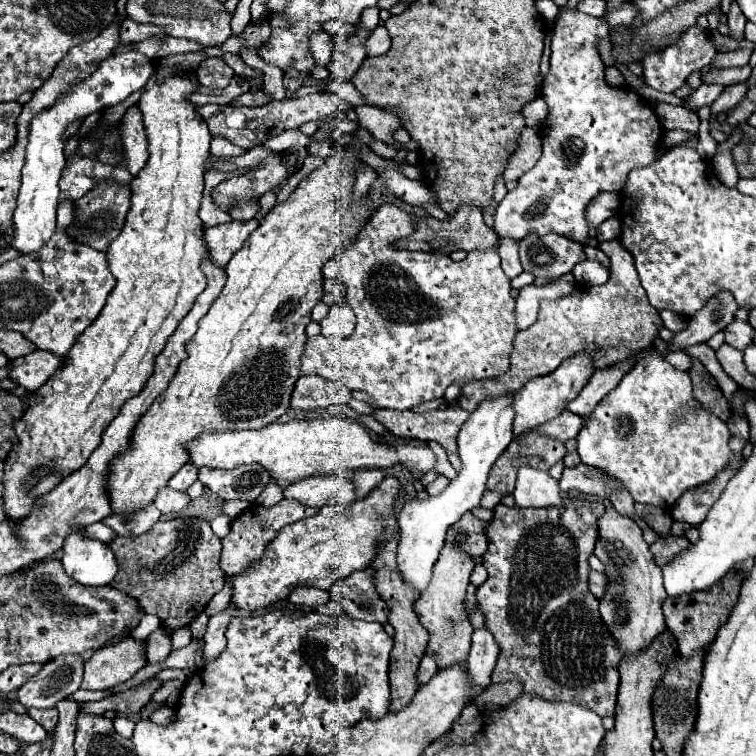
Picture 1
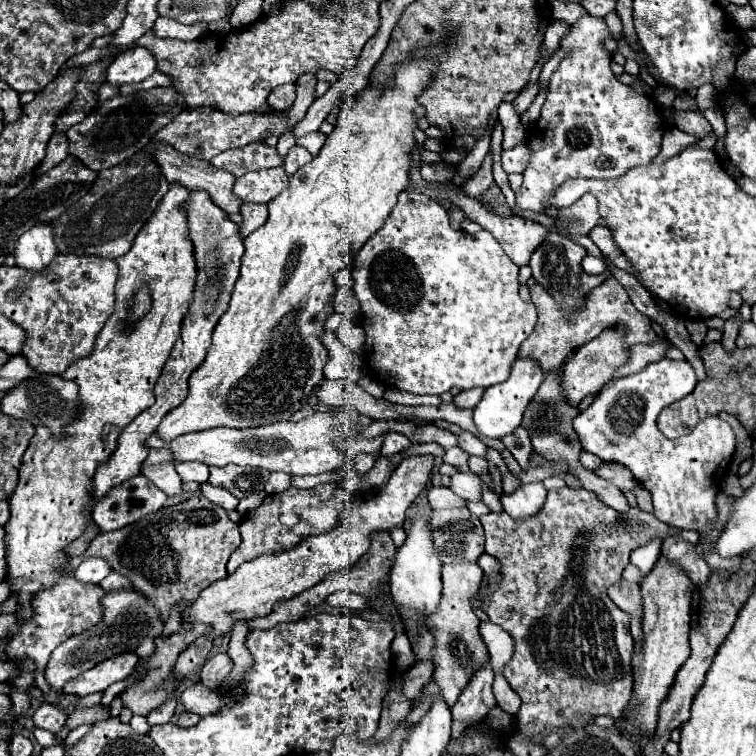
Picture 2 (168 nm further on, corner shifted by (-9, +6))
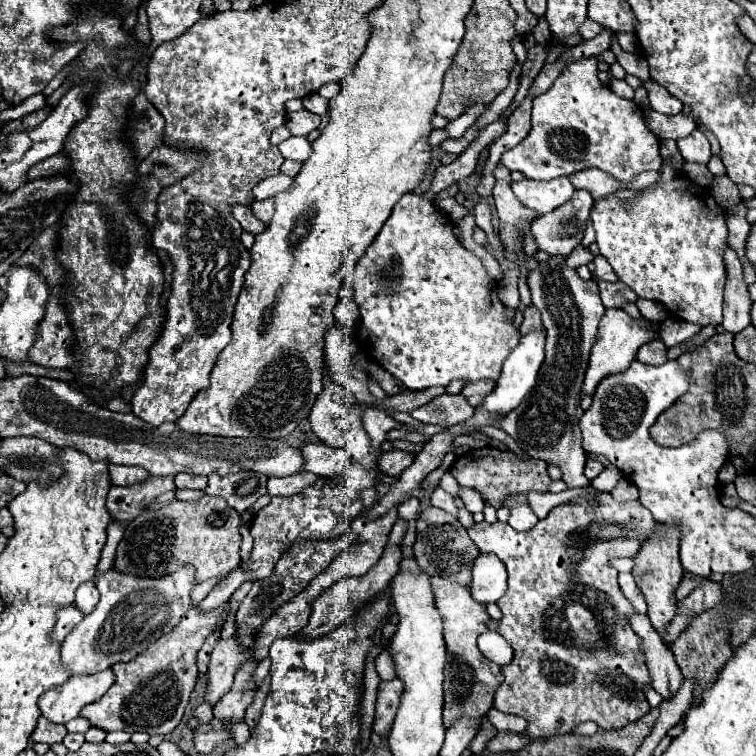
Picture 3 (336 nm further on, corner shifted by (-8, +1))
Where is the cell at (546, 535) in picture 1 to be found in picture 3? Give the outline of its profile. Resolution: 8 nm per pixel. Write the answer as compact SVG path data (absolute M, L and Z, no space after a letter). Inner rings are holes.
M587 494L587 496L575 498L575 500L567 502L567 504L559 504L559 506L555 506L547 514L547 518L539 520L537 526L533 526L527 532L517 532L509 524L503 524L503 522L495 522L495 524L481 522L481 524L473 524L467 530L471 540L477 544L477 548L483 554L495 554L505 564L505 568L509 572L509 588L497 600L497 606L503 612L501 620L497 624L497 632L501 636L505 636L505 640L513 646L515 656L513 656L513 660L507 666L503 666L505 680L503 680L503 684L495 692L495 704L493 706L497 710L505 712L505 714L517 714L517 716L525 718L527 720L525 734L531 736L533 740L537 740L537 738L549 738L549 736L555 736L555 734L569 734L581 722L587 722L587 720L597 722L599 728L605 728L605 730L623 728L625 724L631 724L631 722L639 720L649 710L649 704L647 704L647 700L643 696L643 688L651 680L649 680L649 672L645 668L645 658L643 658L643 652L641 652L641 646L639 646L641 642L637 640L637 634L629 628L629 616L635 612L635 608L623 596L623 592L621 592L621 588L617 584L617 570L611 566L609 560L619 558L619 556L637 556L637 552L641 550L643 542L647 542L651 536L655 536L655 530L657 530L657 522L653 520L651 512L641 502L637 502L637 500L635 502L619 502L611 494Z

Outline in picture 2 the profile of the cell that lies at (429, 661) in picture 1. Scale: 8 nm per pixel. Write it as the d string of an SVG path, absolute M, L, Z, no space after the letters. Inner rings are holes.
M430 661L414 663L414 667L410 667L402 679L402 695L406 695L406 699L416 699L416 695L422 693L424 685L432 679L432 673L434 665Z

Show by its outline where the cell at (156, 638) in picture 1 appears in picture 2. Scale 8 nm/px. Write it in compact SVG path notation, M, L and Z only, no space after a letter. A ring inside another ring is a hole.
M178 603L172 607L172 611L170 611L170 617L168 617L168 621L166 621L166 625L164 625L164 633L162 635L172 635L172 633L176 633L178 629L180 629L180 621L182 621L182 617L180 617L180 609L178 609Z

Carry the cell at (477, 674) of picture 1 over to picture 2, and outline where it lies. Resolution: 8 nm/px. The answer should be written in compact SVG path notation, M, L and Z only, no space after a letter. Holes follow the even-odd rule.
M488 665L478 673L474 673L470 683L458 697L456 705L452 707L452 719L464 723L466 727L472 727L484 721L490 709L496 705L496 699L492 693L492 681L494 681L494 673Z

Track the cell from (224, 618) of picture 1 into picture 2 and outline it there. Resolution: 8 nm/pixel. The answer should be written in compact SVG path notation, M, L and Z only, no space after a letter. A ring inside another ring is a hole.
M222 651L222 653L216 653L214 657L210 657L206 661L206 665L202 667L202 673L200 673L200 679L202 679L202 685L210 687L210 689L216 689L220 687L220 683L226 679L226 675L232 671L232 661L230 657Z

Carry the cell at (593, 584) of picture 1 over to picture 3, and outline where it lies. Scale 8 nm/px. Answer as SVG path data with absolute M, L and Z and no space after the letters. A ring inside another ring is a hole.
M635 612L629 618L629 624L633 632L641 638L641 650L645 654L645 664L651 674L651 684L653 688L663 696L669 698L677 692L681 686L681 668L675 662L675 656L669 646L661 640L657 632L653 632L653 626L645 614Z

